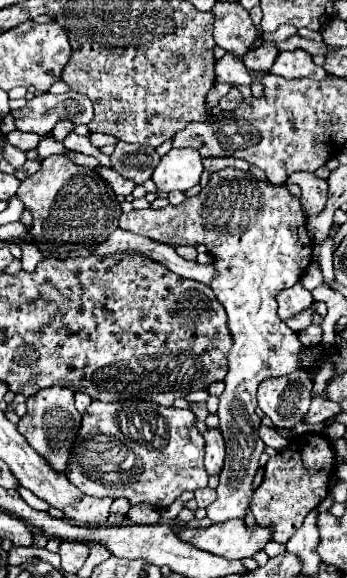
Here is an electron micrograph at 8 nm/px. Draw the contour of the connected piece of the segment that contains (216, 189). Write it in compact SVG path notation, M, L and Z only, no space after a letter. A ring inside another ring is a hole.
M225 168L215 174L211 174L209 184L193 198L185 198L179 206L165 206L161 210L131 210L127 214L121 214L119 226L123 230L129 230L133 234L147 236L151 240L163 242L163 244L205 244L209 254L215 258L217 266L217 280L211 282L211 288L217 296L217 300L225 306L229 316L229 330L233 334L233 348L229 352L229 372L225 376L225 392L219 396L219 430L227 444L227 458L223 464L223 470L219 472L219 486L217 486L217 500L207 506L207 518L211 522L227 522L227 520L245 520L245 514L251 504L253 496L253 478L259 468L259 456L265 448L263 440L259 438L259 426L261 420L255 414L257 410L257 398L255 392L259 384L267 378L277 376L289 376L291 372L303 370L301 366L301 354L303 344L283 320L277 316L277 292L291 288L297 284L305 272L305 268L311 262L313 254L313 240L307 234L305 218L301 204L297 198L293 198L287 190L287 186L267 186L263 180L257 180L251 172L241 172L235 168Z

